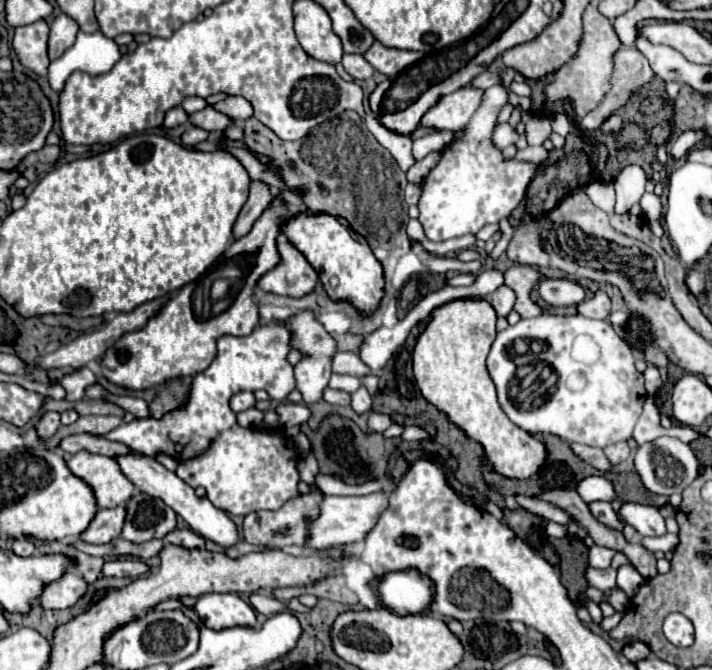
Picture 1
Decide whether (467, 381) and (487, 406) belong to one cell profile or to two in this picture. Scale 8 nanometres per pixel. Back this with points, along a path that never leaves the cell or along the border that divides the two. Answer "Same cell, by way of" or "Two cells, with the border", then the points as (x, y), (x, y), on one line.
Same cell, by way of (471, 396)

